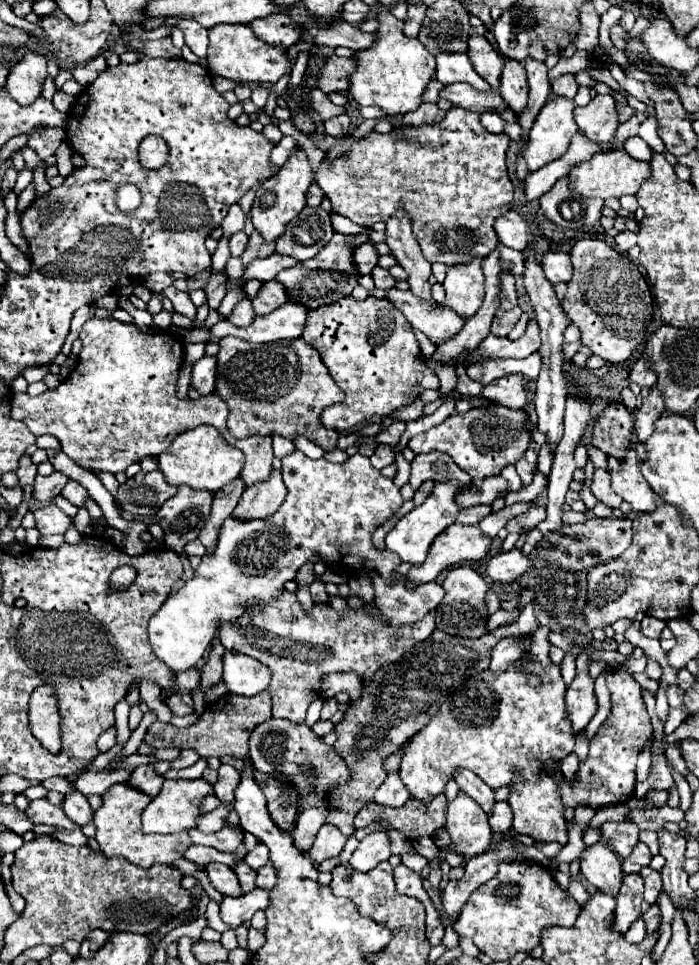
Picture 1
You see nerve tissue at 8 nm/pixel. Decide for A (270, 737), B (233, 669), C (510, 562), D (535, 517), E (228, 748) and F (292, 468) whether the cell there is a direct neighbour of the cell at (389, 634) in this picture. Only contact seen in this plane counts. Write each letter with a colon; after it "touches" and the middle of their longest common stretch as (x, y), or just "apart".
A: touches (289, 720)
B: touches (255, 658)
C: apart
D: apart
E: touches (270, 702)
F: touches (400, 624)

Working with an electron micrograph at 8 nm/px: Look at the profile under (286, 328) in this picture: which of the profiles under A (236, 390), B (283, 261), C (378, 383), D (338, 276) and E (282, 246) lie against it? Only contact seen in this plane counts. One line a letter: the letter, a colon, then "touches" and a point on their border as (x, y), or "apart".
A: touches (259, 343)
B: apart
C: touches (305, 323)
D: touches (299, 303)
E: apart

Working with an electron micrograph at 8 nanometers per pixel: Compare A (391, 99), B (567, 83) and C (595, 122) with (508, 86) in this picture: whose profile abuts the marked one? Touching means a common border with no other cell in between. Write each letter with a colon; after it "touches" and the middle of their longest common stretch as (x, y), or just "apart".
A: apart
B: apart
C: apart

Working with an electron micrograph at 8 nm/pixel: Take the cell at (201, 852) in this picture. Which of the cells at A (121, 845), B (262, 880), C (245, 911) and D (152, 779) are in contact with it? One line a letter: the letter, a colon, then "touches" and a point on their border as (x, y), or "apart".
A: touches (186, 848)
B: apart
C: apart
D: apart

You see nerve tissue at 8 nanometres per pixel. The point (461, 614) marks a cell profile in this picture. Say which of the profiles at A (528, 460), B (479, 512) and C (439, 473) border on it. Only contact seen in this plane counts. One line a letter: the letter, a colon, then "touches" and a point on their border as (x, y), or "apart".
A: apart
B: apart
C: apart

